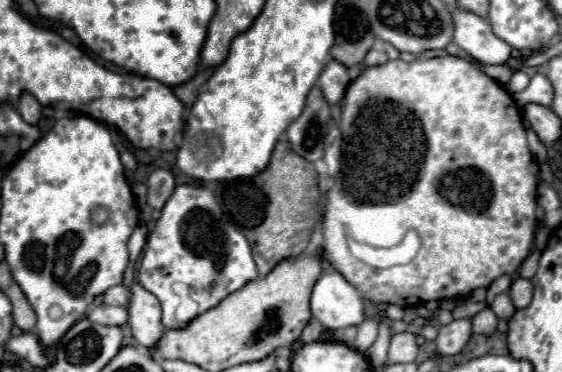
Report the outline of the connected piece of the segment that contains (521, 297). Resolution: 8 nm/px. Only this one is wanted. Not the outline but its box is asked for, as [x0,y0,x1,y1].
[510,278,532,308]

